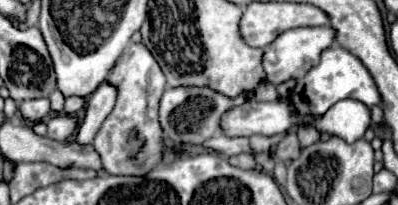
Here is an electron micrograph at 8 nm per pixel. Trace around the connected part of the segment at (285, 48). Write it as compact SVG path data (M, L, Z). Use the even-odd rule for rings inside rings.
M317 26L317 28L295 28L279 34L263 54L263 70L267 74L267 82L279 86L287 80L299 80L303 78L315 64L319 64L319 54L329 48L335 40L335 32L331 32L329 26Z

